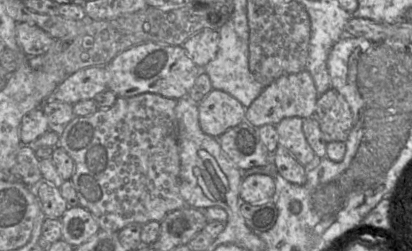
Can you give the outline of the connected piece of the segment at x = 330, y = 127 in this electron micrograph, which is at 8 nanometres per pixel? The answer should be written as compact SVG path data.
M330 88L318 97L312 118L317 121L327 143L347 141L353 126L352 112L345 98L334 88Z

